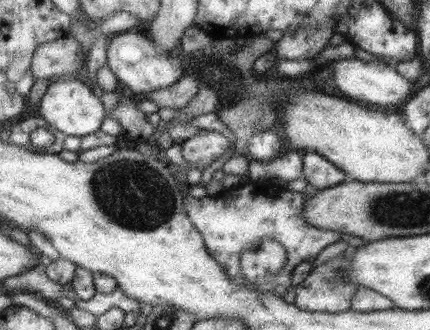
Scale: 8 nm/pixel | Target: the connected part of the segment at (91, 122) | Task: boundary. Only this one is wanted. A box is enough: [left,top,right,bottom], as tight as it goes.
[38,78,106,136]

